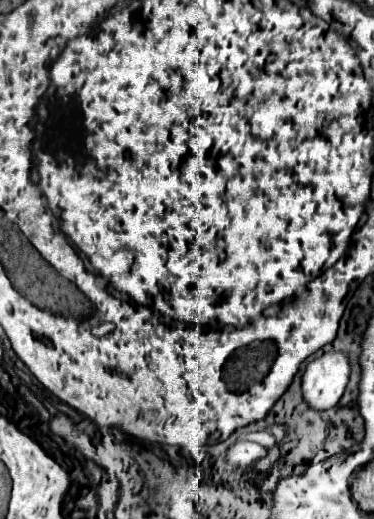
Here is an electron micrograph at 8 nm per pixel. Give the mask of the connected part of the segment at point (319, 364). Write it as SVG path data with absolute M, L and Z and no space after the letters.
M325 352L309 362L303 378L303 398L315 410L333 408L345 392L351 364L345 352Z

